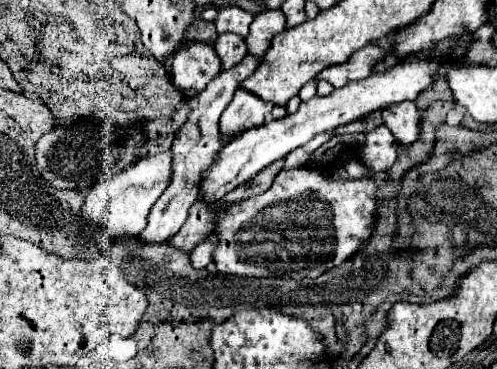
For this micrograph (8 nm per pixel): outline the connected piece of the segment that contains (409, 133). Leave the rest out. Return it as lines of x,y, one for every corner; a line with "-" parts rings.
415,102
393,104
381,110
381,116
399,146
409,146
419,140
419,110

